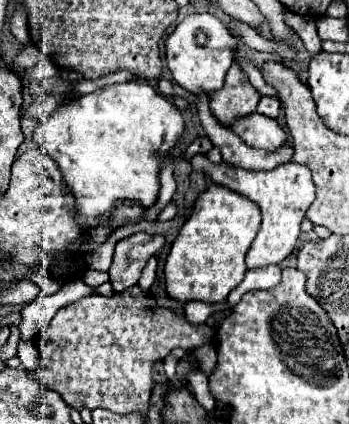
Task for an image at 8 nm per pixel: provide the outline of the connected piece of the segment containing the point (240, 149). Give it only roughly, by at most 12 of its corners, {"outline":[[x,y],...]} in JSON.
{"outline":[[198,95],[204,131],[222,159],[248,171],[270,171],[292,159],[292,145],[252,149],[220,125]]}

